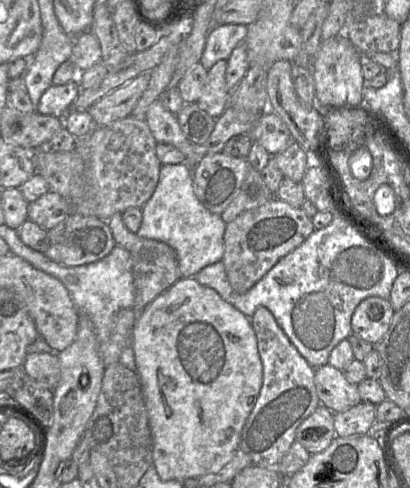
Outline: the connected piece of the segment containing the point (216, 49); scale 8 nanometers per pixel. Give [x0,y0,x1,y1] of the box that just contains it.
[200,24,248,70]

